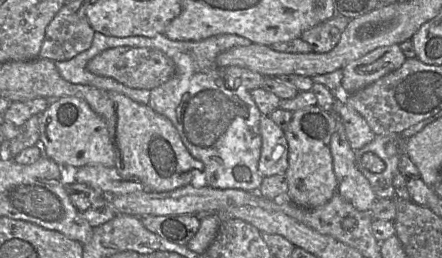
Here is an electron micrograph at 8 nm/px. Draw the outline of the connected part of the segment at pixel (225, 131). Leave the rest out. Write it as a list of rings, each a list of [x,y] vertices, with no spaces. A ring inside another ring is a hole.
[[[95,32],[89,49],[69,60],[55,62],[55,65],[61,77],[72,84],[89,85],[123,94],[140,104],[149,104],[155,112],[169,119],[191,156],[204,164],[202,180],[207,186],[259,193],[264,178],[258,171],[262,148],[260,133],[262,113],[250,91],[245,87],[238,86],[236,89],[226,87],[221,69],[216,62],[220,53],[251,43],[249,39],[235,34],[211,36],[200,41],[174,41],[164,34],[154,37],[114,37]],[[119,46],[162,51],[174,61],[177,68],[176,75],[159,87],[146,90],[127,87],[113,78],[95,75],[87,69],[87,63],[97,54]],[[237,166],[246,166],[250,169],[249,181],[235,180],[234,168]]]

